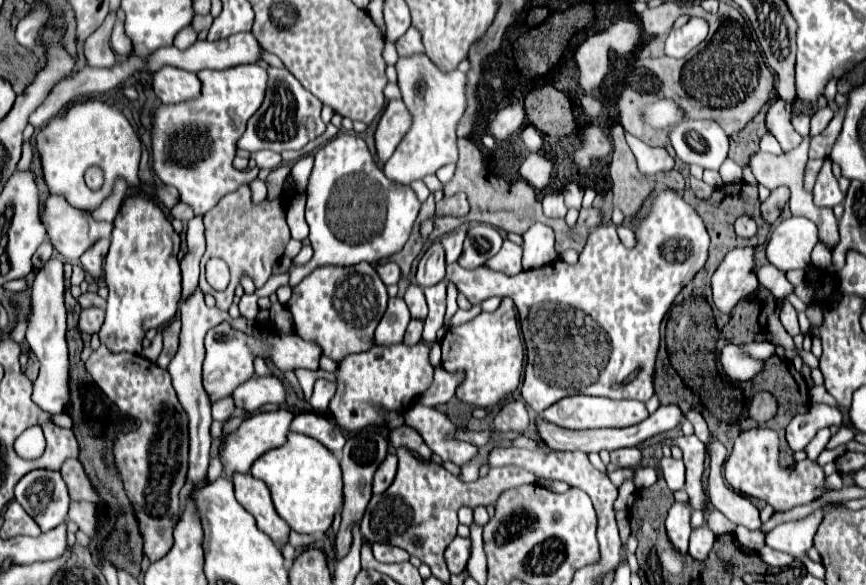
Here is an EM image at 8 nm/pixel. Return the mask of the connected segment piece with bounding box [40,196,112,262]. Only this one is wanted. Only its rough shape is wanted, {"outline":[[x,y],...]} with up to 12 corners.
{"outline":[[48,196],[40,222],[52,246],[68,262],[112,224],[72,208],[62,196]]}

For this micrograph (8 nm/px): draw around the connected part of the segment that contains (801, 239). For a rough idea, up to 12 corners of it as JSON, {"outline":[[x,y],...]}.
{"outline":[[802,216],[774,224],[768,260],[788,272],[806,268],[818,228]]}

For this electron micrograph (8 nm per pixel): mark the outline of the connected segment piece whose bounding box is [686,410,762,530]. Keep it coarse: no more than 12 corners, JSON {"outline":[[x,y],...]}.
{"outline":[[698,410],[686,418],[710,452],[708,498],[734,524],[758,530],[758,508],[722,476],[726,448]]}

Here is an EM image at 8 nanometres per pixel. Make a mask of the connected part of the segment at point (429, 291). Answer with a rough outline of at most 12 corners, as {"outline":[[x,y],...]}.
{"outline":[[446,282],[424,288],[424,342],[436,342],[446,312]]}

